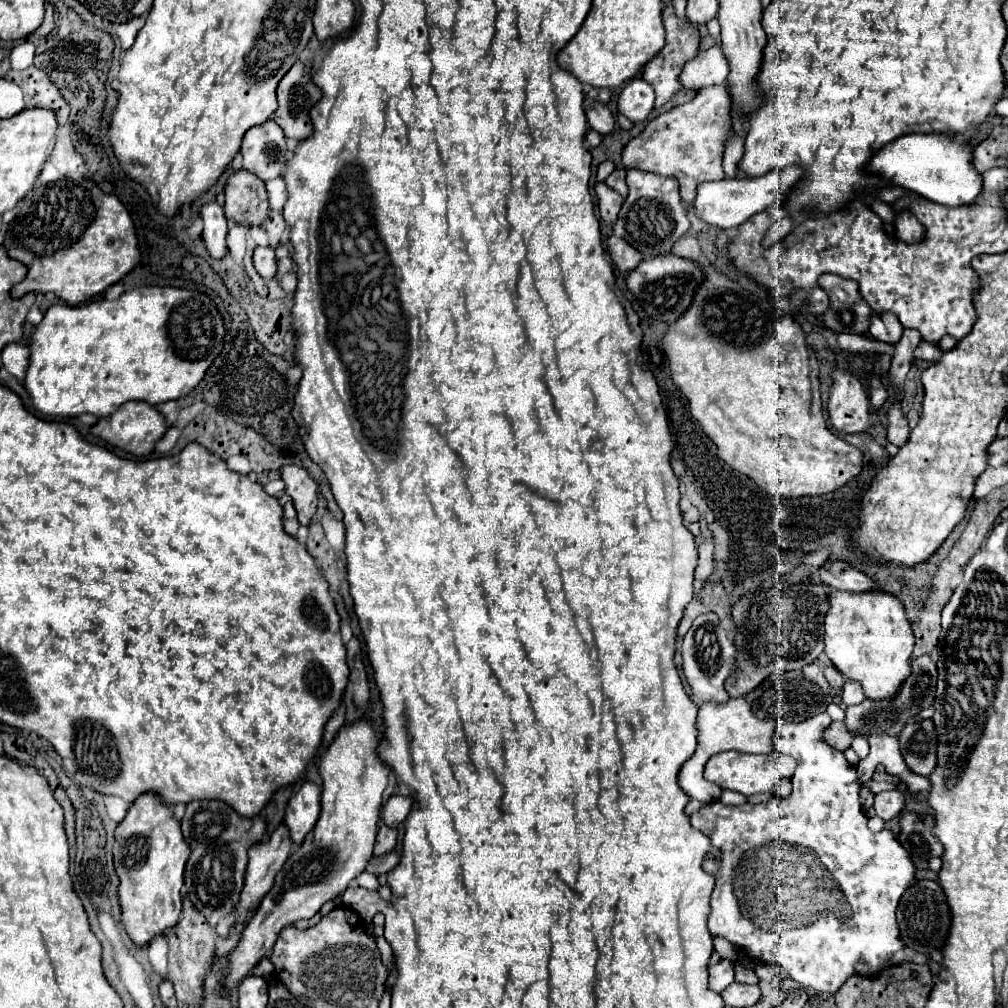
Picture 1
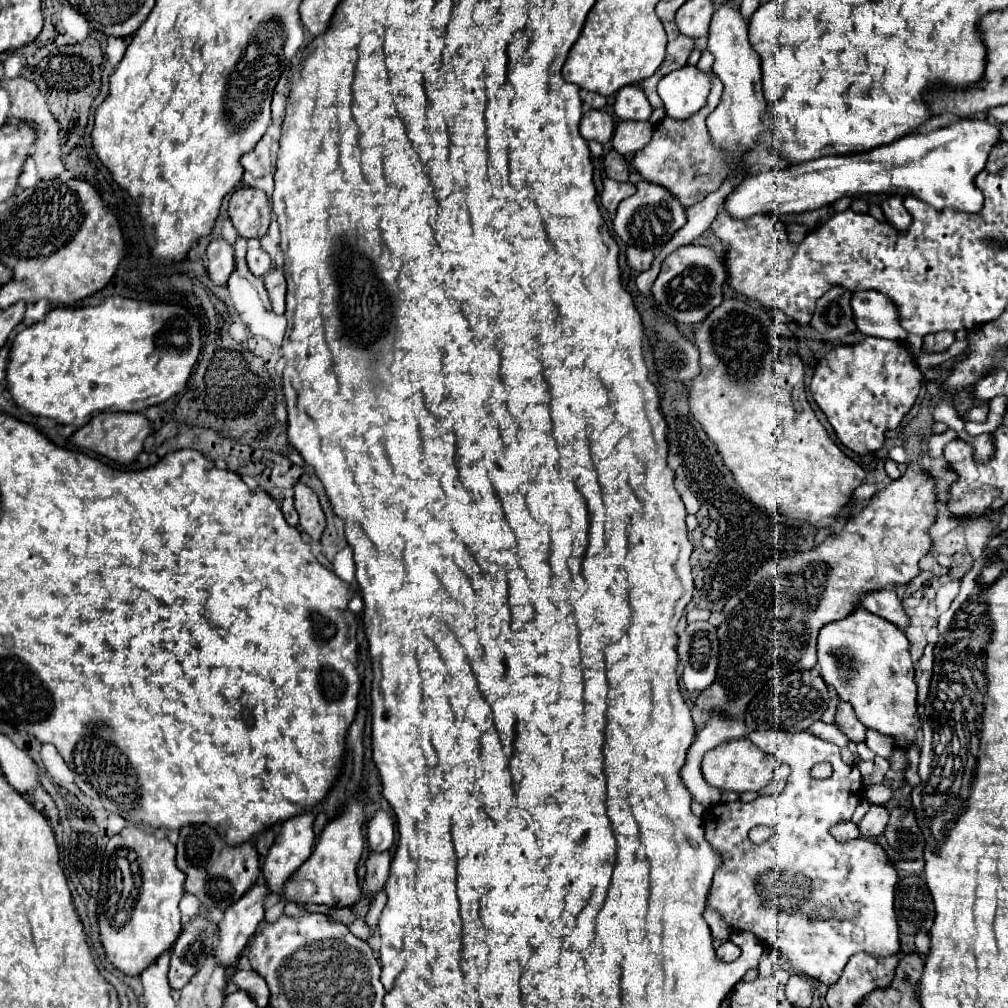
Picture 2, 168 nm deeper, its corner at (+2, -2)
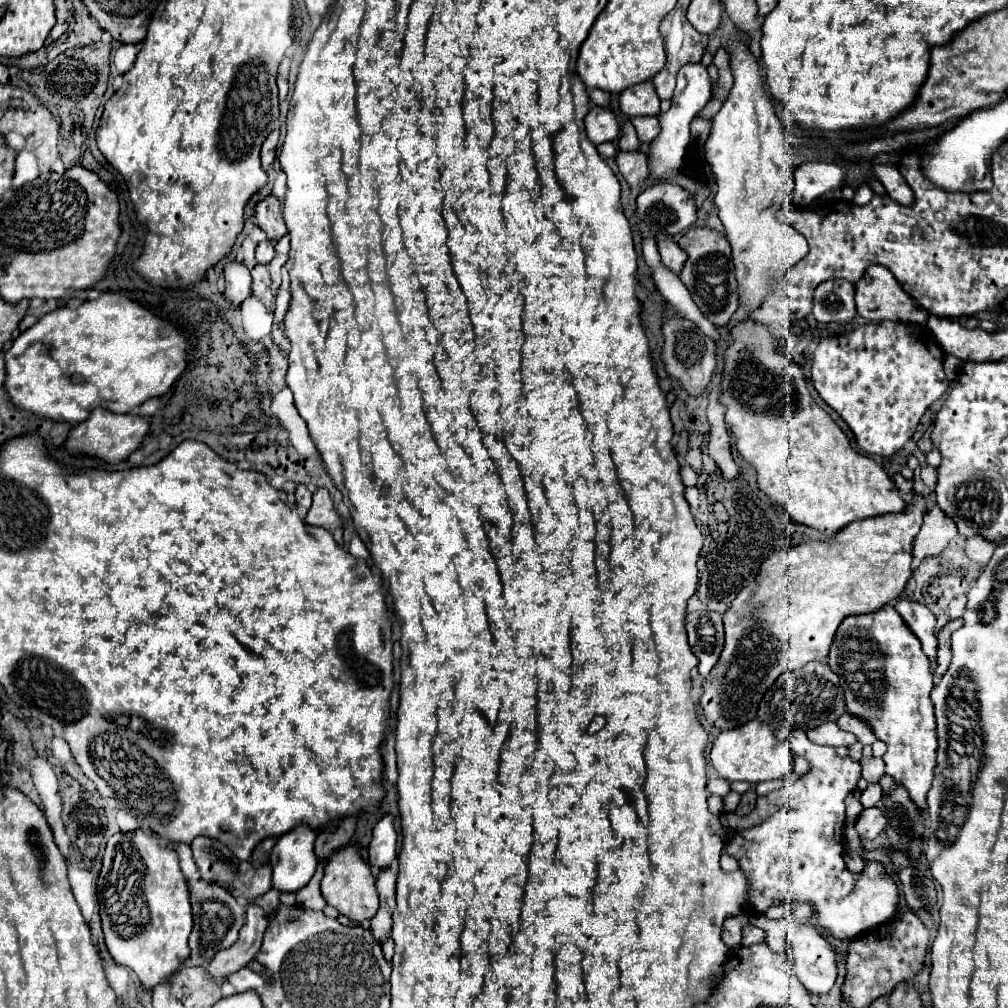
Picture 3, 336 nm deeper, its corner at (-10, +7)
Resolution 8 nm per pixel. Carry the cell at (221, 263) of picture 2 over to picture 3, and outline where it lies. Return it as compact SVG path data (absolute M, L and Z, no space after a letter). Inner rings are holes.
M229 261L223 269L225 295L233 305L241 305L251 293L251 273L241 261Z

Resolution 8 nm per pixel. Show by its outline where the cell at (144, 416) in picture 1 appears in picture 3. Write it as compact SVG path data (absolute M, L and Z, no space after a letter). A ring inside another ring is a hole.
M93 409L91 417L87 421L83 421L71 429L65 447L71 453L95 455L107 463L119 463L141 447L143 437L149 433L149 425L151 425L151 421L141 415L131 415L131 413L117 415L117 413L109 413L109 409Z

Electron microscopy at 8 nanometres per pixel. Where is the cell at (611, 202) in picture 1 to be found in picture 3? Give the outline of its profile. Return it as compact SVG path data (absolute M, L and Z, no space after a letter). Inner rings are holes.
M619 151L617 167L619 167L623 179L629 183L631 189L637 189L637 187L645 185L647 177L649 177L647 157L641 151L637 151L637 153L623 153L623 151Z

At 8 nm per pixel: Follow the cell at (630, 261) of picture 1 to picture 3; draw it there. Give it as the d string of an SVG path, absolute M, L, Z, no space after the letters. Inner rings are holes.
M657 239L657 249L659 249L663 265L671 269L673 273L679 273L687 259L687 255L679 249L679 245L673 239Z

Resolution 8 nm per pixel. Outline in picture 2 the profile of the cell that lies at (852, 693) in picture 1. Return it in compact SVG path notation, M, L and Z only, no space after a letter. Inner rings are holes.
M845 702L837 704L837 712L835 712L835 726L839 730L843 730L843 734L851 740L851 742L861 742L865 740L865 726L861 726L853 714L853 710L849 710L849 706L845 706Z

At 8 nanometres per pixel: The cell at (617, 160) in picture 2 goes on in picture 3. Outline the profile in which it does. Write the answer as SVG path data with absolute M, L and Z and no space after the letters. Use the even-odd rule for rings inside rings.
M627 121L621 129L621 137L619 137L619 151L637 151L639 149L639 139L635 135L633 125Z

